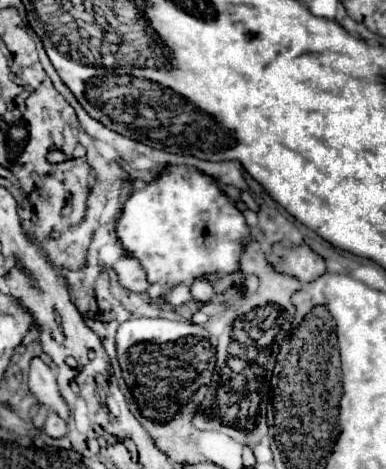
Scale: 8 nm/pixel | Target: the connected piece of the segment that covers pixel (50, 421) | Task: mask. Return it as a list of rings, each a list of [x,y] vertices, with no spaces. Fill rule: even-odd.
[[[48,413],[44,431],[46,431],[50,437],[64,437],[66,431],[68,431],[68,427],[66,427],[66,423],[64,423],[56,413]]]

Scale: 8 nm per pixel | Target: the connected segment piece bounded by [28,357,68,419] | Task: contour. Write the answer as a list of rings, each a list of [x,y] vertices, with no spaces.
[[[32,357],[30,361],[30,379],[28,379],[30,391],[50,409],[56,411],[60,417],[68,419],[68,405],[60,397],[58,385],[56,385],[56,371],[48,367],[40,357]]]

